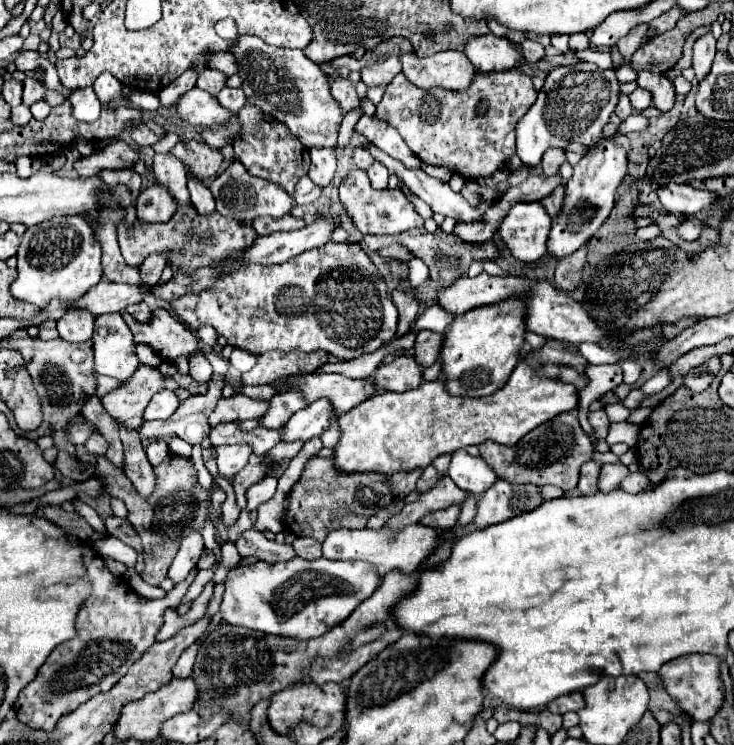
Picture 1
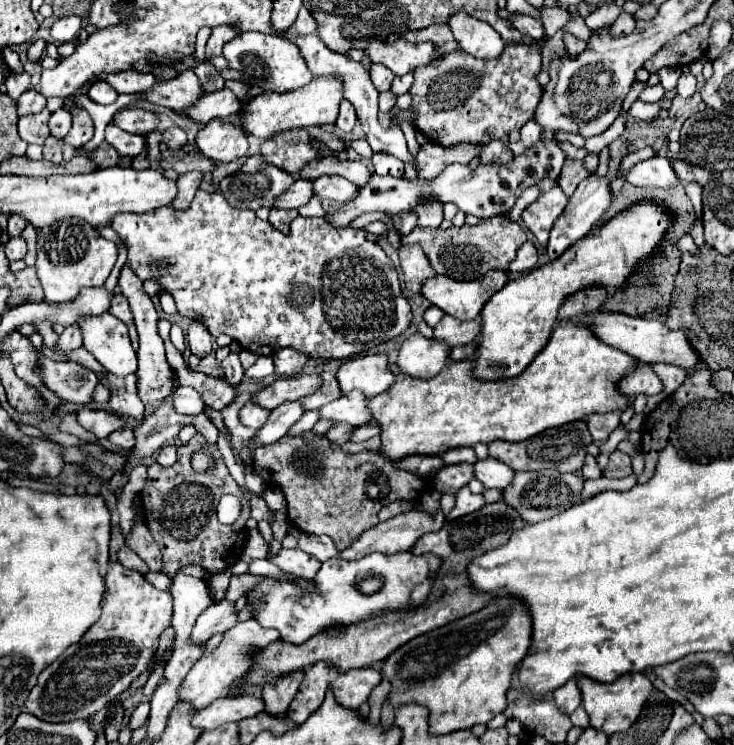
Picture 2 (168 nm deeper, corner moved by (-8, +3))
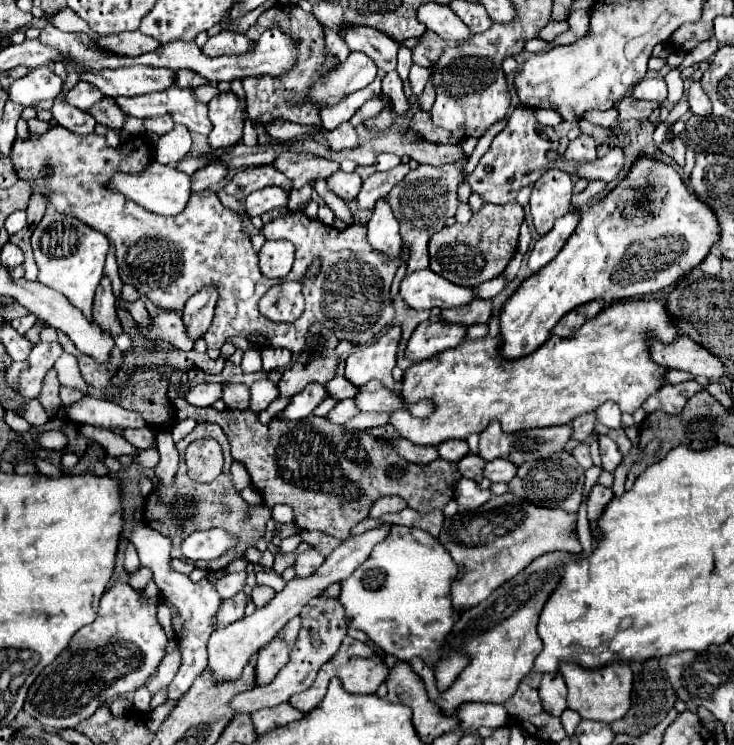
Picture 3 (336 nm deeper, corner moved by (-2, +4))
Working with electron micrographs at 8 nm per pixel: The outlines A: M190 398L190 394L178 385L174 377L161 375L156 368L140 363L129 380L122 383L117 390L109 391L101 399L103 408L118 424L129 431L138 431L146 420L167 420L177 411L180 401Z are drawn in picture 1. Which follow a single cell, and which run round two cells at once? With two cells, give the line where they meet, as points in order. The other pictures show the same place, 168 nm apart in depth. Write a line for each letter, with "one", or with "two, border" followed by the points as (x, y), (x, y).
A: two, border (180, 400), (171, 389), (161, 389), (146, 404), (142, 414), (143, 421)

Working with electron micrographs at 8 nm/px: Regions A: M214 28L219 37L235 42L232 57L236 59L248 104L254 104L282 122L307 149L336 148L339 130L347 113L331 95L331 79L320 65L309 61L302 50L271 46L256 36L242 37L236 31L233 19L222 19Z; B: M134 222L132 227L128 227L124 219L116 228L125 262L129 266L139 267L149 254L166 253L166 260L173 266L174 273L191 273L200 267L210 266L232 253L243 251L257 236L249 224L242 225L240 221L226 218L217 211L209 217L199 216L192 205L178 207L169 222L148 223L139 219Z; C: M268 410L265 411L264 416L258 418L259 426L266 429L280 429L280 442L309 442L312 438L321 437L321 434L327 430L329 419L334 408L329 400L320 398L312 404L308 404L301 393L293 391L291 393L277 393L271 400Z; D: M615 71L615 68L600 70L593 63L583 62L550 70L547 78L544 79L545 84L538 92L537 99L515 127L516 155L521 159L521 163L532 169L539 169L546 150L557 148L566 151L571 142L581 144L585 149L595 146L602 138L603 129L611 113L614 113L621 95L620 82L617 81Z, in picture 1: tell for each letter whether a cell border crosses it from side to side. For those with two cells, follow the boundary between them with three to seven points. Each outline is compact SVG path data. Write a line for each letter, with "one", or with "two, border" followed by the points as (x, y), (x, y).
A: one
B: one
C: two, border (308, 405), (299, 409), (279, 428)
D: one

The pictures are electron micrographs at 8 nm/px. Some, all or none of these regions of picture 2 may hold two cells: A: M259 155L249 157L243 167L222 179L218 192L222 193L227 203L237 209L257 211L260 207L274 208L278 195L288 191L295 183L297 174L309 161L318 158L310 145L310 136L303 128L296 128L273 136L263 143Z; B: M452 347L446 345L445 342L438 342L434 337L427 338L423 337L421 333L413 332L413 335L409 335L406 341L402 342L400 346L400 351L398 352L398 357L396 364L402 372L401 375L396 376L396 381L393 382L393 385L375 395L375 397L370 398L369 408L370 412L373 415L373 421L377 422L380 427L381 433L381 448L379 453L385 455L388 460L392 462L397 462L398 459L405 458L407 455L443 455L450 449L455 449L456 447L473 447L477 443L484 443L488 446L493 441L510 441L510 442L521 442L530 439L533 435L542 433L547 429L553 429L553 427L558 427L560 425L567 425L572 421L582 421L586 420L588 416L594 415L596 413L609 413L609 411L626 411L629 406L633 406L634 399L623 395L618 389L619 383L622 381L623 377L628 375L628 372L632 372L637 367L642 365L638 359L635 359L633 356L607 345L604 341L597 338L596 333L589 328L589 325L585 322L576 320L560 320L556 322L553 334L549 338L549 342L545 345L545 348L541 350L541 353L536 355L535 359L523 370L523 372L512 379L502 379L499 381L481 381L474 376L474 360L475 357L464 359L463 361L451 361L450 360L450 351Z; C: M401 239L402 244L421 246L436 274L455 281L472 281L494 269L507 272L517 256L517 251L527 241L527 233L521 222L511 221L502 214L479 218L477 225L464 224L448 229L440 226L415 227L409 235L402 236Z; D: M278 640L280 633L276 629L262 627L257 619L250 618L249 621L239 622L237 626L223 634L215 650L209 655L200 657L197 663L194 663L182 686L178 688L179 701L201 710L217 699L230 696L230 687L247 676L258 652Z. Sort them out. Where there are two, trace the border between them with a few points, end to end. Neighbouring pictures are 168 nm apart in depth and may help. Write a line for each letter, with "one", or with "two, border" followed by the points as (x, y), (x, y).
A: two, border (259, 154), (263, 159), (296, 175)
B: two, border (451, 361), (433, 376), (414, 377), (401, 375)
C: one
D: one

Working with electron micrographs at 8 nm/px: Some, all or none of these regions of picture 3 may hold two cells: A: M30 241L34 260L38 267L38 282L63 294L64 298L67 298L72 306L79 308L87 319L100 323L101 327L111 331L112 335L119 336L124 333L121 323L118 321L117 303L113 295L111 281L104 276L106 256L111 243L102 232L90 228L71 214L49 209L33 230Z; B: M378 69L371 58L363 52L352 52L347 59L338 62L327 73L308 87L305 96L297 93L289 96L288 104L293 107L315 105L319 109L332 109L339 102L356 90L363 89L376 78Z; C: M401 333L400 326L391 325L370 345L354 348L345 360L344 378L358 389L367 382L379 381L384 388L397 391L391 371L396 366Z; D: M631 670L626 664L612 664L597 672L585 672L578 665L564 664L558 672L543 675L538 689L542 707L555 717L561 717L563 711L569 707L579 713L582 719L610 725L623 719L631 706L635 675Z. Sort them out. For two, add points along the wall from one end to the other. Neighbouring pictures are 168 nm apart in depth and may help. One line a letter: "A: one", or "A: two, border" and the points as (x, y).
A: two, border (103, 275), (95, 288), (92, 299), (91, 316), (94, 320)
B: one
C: one
D: two, border (559, 670), (567, 689), (567, 706)

